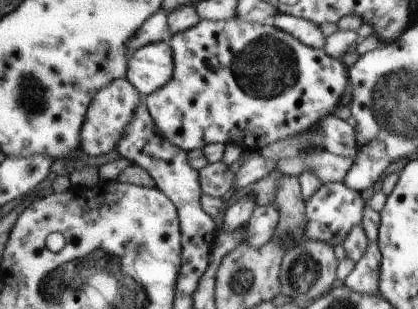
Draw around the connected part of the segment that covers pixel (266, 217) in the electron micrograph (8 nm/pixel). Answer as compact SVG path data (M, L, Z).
M276 202L266 207L258 206L247 226L249 242L255 248L268 244L274 237L278 223L279 210L276 207Z

